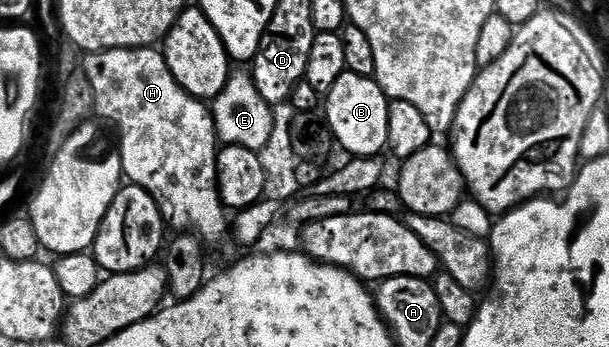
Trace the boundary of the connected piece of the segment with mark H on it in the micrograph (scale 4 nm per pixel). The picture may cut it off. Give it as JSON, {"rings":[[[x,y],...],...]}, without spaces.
{"rings":[[[145,47],[143,49],[104,49],[101,53],[90,53],[83,58],[82,72],[88,76],[90,83],[94,87],[94,95],[96,96],[95,112],[101,113],[108,121],[113,121],[120,128],[120,146],[118,152],[120,162],[124,168],[124,177],[131,184],[144,188],[150,196],[156,198],[156,203],[164,217],[165,226],[176,228],[176,231],[183,231],[188,235],[195,235],[203,239],[209,246],[216,245],[225,236],[230,233],[230,217],[224,207],[224,200],[220,194],[218,187],[218,167],[216,166],[216,155],[218,152],[218,134],[216,131],[216,121],[212,117],[211,108],[201,98],[192,97],[178,83],[178,79],[174,79],[174,75],[170,71],[170,67],[166,63],[163,52],[156,47]]]}

